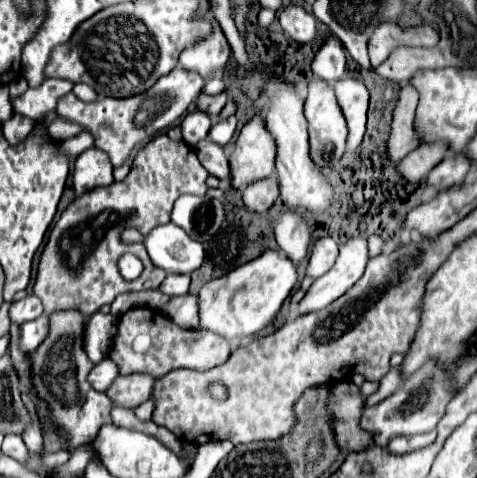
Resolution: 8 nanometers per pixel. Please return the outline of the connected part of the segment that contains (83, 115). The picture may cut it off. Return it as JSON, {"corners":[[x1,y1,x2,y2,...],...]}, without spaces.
{"corners":[[176,67,176,71,170,71,164,75,164,79,158,79,158,83,152,85,152,89,128,97,128,99,112,99,112,97,100,97,92,103,80,101,74,93,68,93,60,99,56,113,58,117,78,123,94,137,94,147,108,153,110,163,114,167,124,165,124,161,130,157,132,149,146,139,150,141,158,131,168,129,176,119,180,119,190,103,196,101,204,87,204,79,192,71,184,71,182,67]]}

